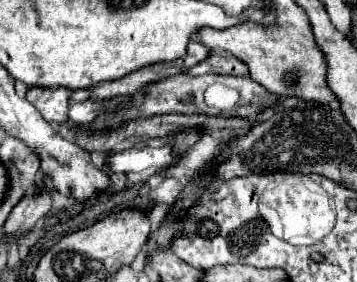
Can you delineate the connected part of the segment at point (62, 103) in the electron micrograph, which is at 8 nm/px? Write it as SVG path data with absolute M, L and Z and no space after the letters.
M32 87L26 95L36 109L40 109L42 117L54 117L50 123L66 123L68 121L68 105L70 105L68 89L40 89Z

